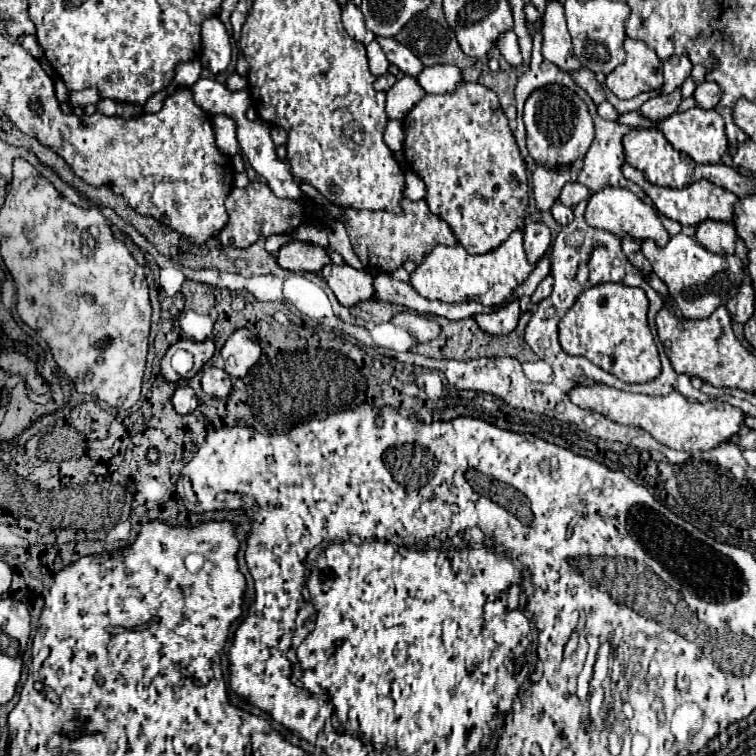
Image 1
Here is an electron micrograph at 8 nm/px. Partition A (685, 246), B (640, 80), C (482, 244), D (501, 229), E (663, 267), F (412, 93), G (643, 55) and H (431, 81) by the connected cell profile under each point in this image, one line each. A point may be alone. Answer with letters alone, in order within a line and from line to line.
A E
B G
C D
F
H

